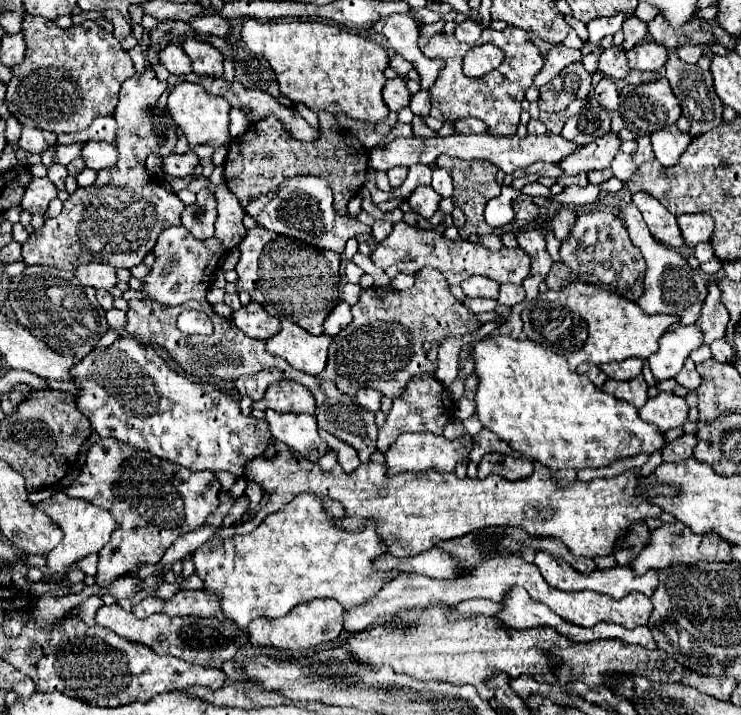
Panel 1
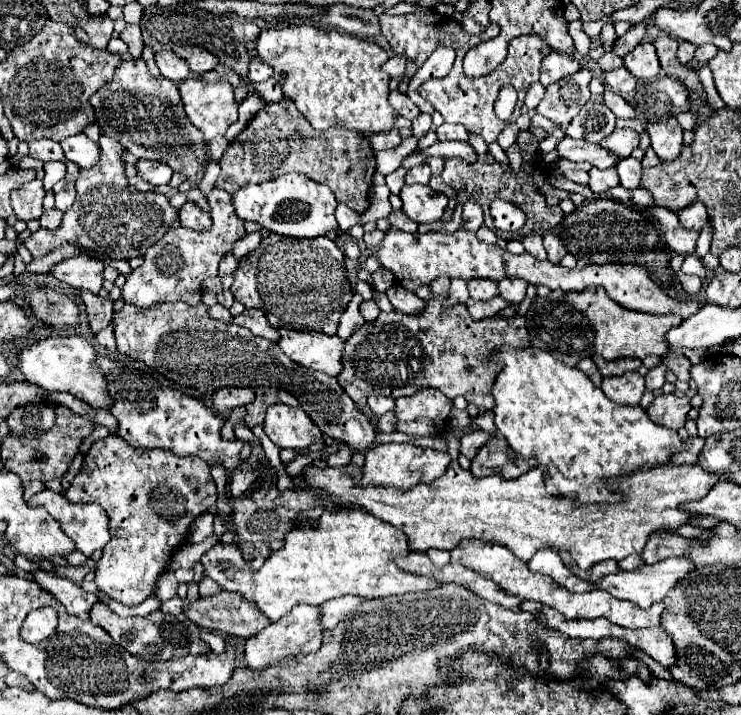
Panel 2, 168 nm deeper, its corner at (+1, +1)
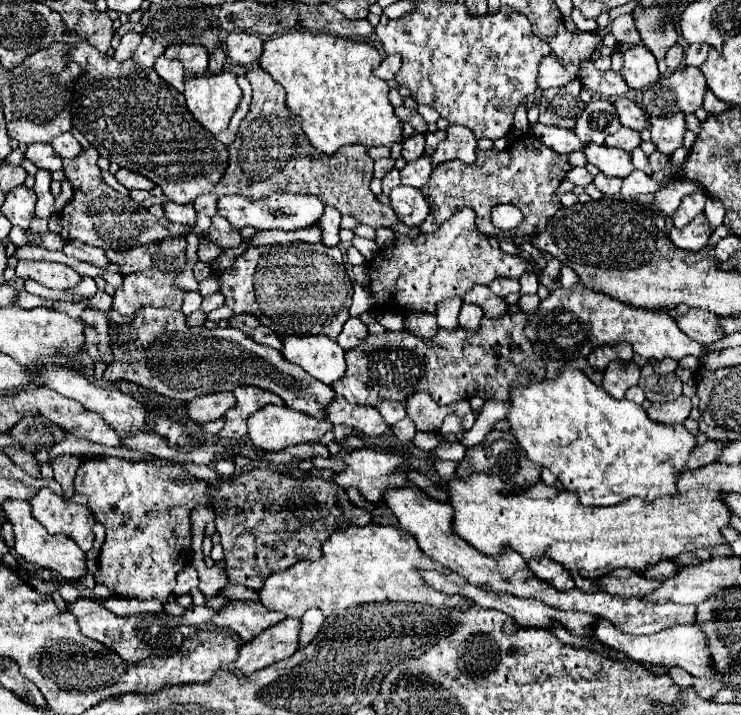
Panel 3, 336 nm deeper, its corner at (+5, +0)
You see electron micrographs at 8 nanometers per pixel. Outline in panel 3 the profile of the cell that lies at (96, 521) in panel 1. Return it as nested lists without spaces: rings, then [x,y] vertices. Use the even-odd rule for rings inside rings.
[[[42,488],[30,500],[30,508],[34,518],[40,520],[50,534],[62,532],[70,536],[84,552],[92,548],[94,542],[92,526],[96,520],[86,506],[64,500],[62,496],[54,494],[50,488]]]

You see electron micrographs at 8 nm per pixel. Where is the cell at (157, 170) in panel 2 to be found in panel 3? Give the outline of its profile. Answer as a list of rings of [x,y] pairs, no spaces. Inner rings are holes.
[[[120,168],[120,170],[114,174],[114,178],[116,178],[124,188],[128,188],[128,190],[152,190],[152,188],[154,188],[154,184],[152,184],[150,180],[146,180],[142,174],[130,172],[130,170],[124,170],[124,168]]]

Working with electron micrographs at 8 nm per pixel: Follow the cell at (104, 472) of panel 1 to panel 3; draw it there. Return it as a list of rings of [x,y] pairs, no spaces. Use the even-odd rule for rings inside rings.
[[[90,458],[84,460],[78,468],[74,486],[78,494],[86,494],[90,498],[88,508],[98,522],[106,526],[106,540],[100,550],[100,570],[96,582],[104,584],[122,598],[136,598],[136,600],[160,600],[166,602],[176,586],[176,574],[188,566],[190,554],[190,510],[198,504],[208,504],[208,486],[200,480],[190,484],[178,484],[176,478],[188,478],[188,472],[180,466],[152,466],[144,462],[126,462],[120,458]]]

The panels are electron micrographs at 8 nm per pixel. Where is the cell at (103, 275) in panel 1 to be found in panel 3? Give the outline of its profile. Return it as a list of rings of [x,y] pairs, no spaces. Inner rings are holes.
[[[18,260],[16,276],[22,280],[36,280],[46,288],[74,288],[82,278],[76,270],[46,260]]]

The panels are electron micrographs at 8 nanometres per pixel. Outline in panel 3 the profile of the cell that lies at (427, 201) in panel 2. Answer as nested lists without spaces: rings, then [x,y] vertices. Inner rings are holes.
[[[396,186],[390,192],[390,206],[400,222],[406,226],[420,226],[430,212],[430,206],[422,192],[412,186]]]

